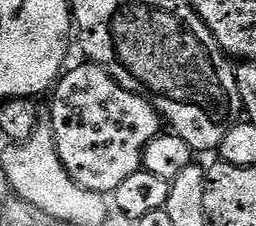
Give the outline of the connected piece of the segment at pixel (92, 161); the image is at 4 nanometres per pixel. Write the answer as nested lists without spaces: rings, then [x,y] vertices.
[[[81,62],[78,68],[71,68],[58,79],[52,89],[53,105],[47,117],[53,129],[59,162],[83,190],[102,194],[116,193],[117,188],[123,186],[127,178],[131,178],[131,174],[142,171],[145,148],[155,137],[162,135],[162,118],[144,98],[131,94],[131,90],[123,90],[123,86],[115,83],[98,64]]]

